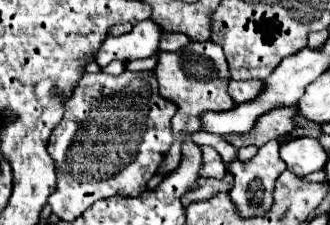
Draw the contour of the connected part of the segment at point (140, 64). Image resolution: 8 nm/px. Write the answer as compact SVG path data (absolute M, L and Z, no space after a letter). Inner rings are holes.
M148 57L148 59L136 59L126 63L128 71L152 71L156 65L156 57Z

